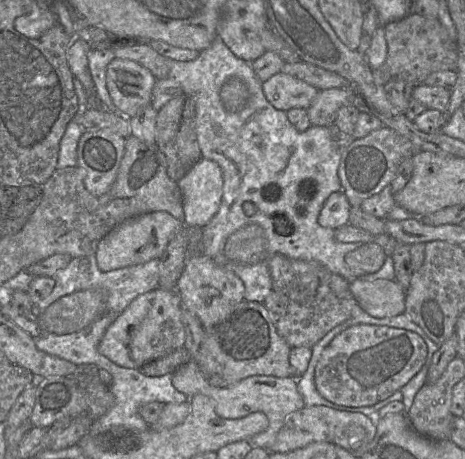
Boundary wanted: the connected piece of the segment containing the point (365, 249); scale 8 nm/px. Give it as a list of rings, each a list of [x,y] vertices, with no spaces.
[[[365,243],[349,252],[345,262],[353,276],[358,279],[377,273],[386,259],[384,249],[376,243]]]

